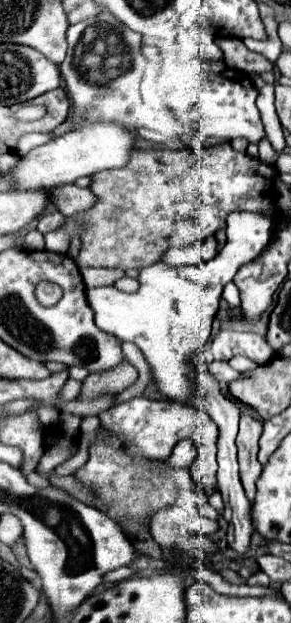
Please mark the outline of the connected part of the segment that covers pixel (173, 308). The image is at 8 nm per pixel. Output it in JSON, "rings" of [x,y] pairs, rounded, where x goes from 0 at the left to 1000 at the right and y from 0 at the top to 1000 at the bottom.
{"rings":[[[790,342],[777,352],[784,387],[749,413],[708,425],[577,429],[564,422],[529,422],[515,429],[488,429],[474,438],[481,464],[460,474],[419,470],[399,461],[302,464],[296,477],[323,496],[337,528],[474,554],[522,589],[543,624],[570,637],[639,647],[632,640],[660,637],[674,605],[660,573],[680,557],[722,547],[729,515],[756,493],[756,474],[811,435],[859,422],[900,396],[921,393],[935,361],[942,355],[928,355],[921,342]]]}

